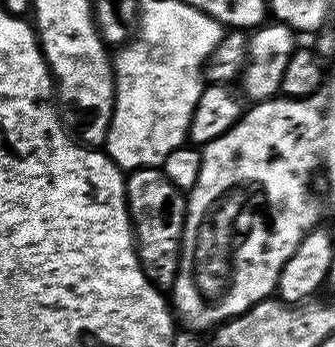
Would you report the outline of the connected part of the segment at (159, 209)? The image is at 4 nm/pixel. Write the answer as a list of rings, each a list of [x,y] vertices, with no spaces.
[[[142,166],[126,177],[129,191],[129,207],[133,215],[133,228],[137,233],[137,251],[143,269],[160,289],[175,287],[175,279],[181,271],[181,254],[177,249],[177,237],[183,233],[185,196],[162,171],[155,166]]]

